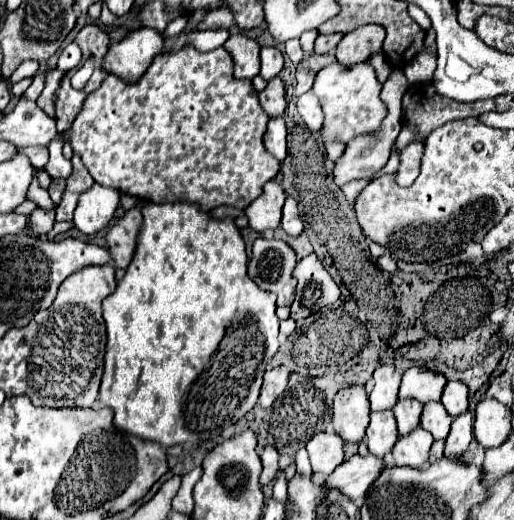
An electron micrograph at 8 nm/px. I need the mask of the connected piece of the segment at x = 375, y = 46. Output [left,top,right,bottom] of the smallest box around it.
[337,25,385,67]

